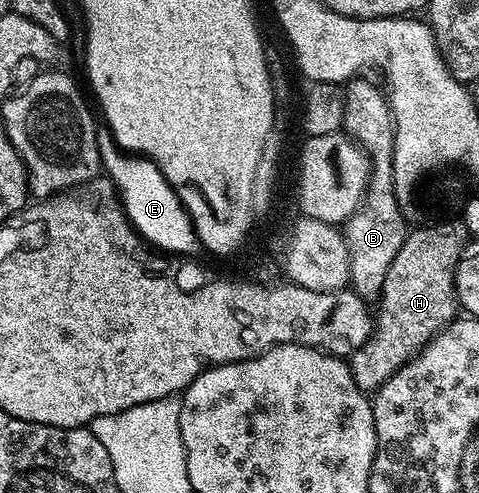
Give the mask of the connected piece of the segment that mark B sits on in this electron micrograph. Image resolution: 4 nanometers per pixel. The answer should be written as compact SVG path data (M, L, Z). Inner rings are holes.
M353 79L344 89L344 128L365 153L370 162L368 192L356 214L343 226L344 240L348 242L348 258L352 271L350 285L359 297L379 298L384 288L384 277L390 271L399 251L408 236L409 226L404 226L405 210L400 205L394 191L394 171L392 153L394 152L395 128L392 124L392 108L388 105L385 90L372 81Z

